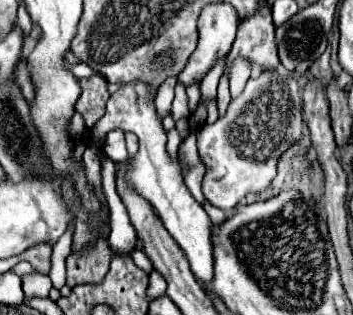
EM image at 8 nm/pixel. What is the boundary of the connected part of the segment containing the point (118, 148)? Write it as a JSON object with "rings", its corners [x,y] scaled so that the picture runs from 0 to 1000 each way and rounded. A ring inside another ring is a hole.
{"rings":[[[340,410],[309,416],[292,479],[297,479],[320,511],[331,511],[331,517],[354,511],[354,505],[360,505],[360,473],[351,419]]]}

